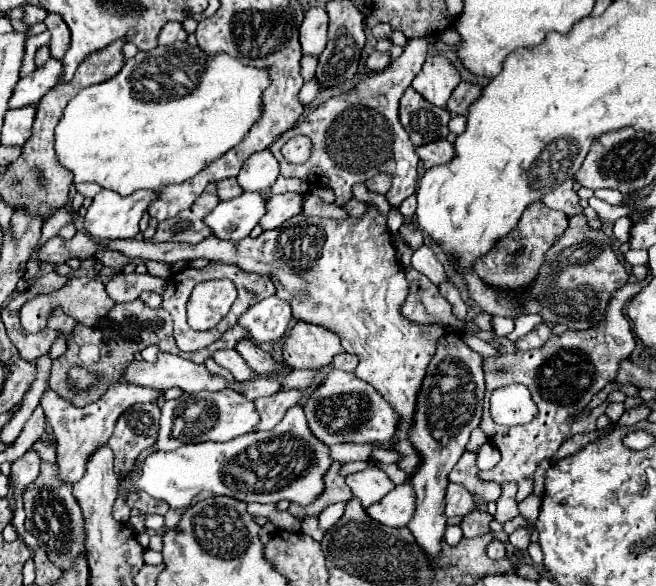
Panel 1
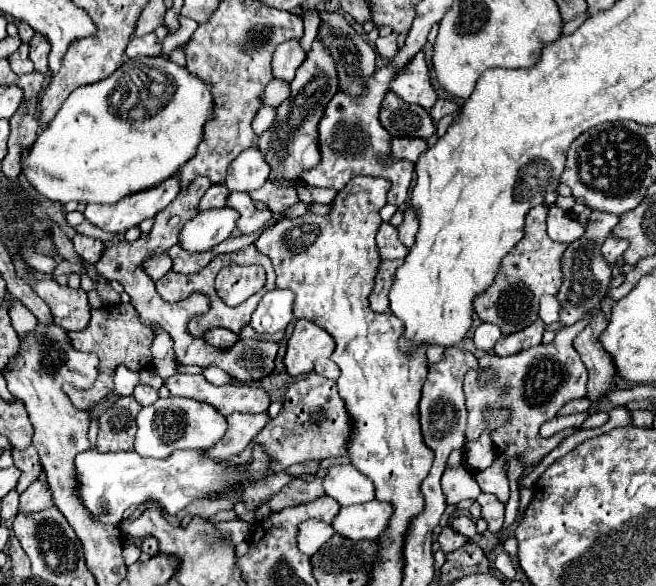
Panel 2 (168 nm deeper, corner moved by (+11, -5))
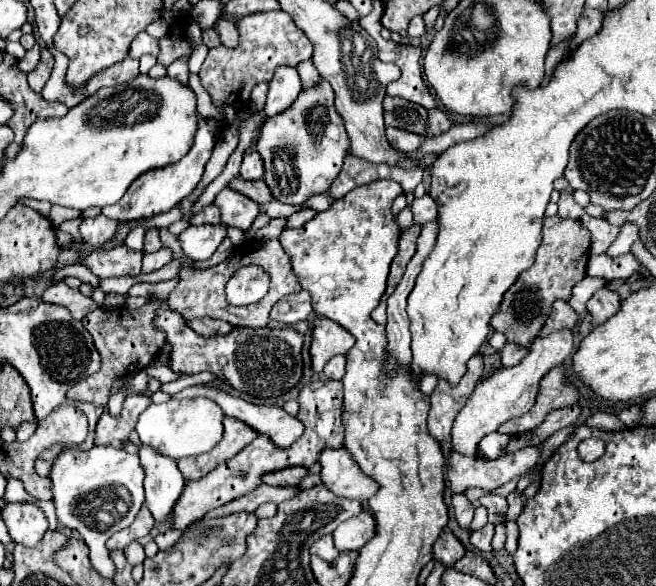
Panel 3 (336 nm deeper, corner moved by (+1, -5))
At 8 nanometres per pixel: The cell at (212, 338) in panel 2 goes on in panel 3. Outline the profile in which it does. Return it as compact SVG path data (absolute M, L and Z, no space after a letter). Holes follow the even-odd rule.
M201 317L195 321L185 321L195 333L211 337L211 335L225 335L229 333L233 327L227 321L219 321L219 319L211 319L211 317Z

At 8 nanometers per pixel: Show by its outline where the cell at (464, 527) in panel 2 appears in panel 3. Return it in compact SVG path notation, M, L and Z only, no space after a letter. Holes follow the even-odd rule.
M487 523L483 529L471 533L471 545L483 553L491 553L491 539L493 539L493 533L495 533L495 525Z

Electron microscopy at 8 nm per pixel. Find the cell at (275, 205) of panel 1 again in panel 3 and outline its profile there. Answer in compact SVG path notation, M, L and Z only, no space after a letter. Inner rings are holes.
M227 187L221 189L221 193L215 197L213 203L221 211L221 221L225 225L237 227L241 231L247 231L259 213L259 207L255 201L251 201L249 197L237 193L233 189L227 189Z

